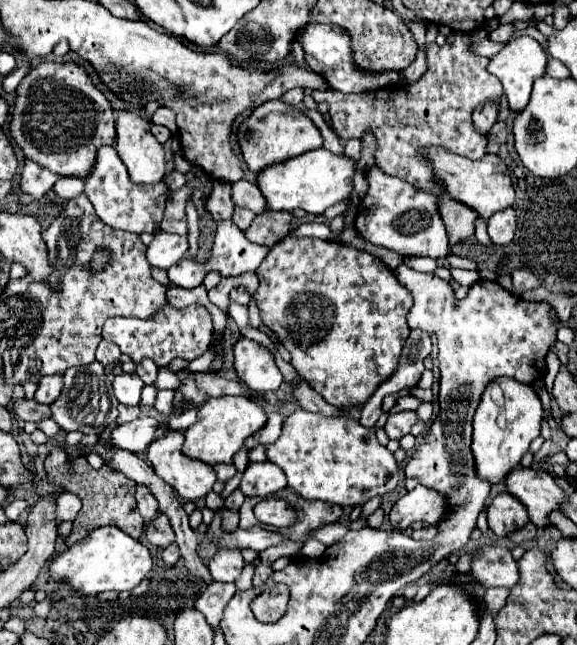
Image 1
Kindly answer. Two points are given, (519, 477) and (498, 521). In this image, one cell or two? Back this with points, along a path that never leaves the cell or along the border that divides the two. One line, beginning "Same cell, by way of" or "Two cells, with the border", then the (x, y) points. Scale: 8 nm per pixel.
Two cells, with the border (507, 492), (511, 493), (512, 496), (517, 497), (517, 499), (519, 499), (519, 501), (521, 501), (521, 503), (525, 507), (527, 507), (530, 522)

